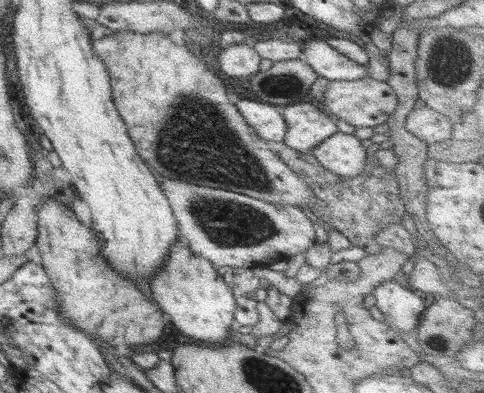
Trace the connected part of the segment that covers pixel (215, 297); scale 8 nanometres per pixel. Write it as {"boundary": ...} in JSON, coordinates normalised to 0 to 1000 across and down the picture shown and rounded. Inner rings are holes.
{"boundary":[[[372,608],[349,631],[343,664],[308,710],[308,725],[322,779],[353,807],[351,822],[374,852],[401,863],[403,873],[457,878],[469,863],[473,837],[486,832],[479,802],[488,771],[477,738],[452,705],[446,682],[395,644]]]}

